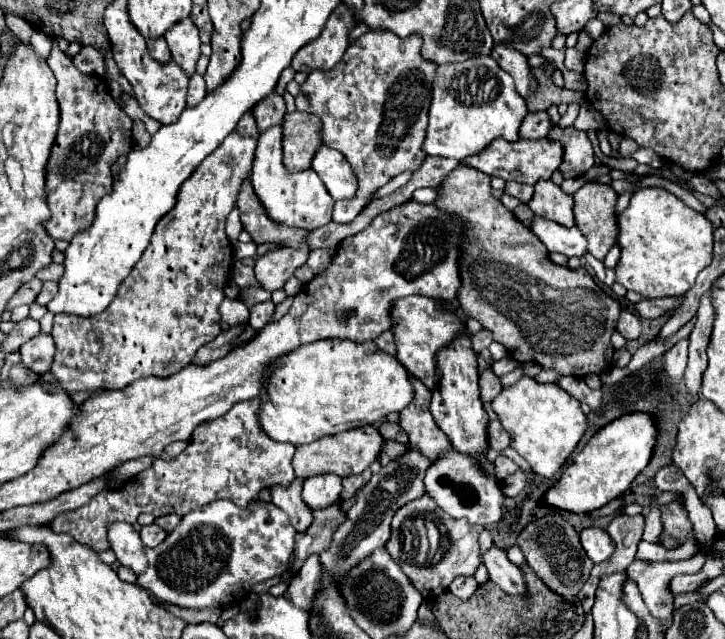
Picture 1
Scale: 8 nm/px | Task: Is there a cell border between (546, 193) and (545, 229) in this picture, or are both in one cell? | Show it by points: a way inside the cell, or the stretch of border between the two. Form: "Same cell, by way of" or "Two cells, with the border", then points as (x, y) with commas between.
Two cells, with the border (531, 214), (539, 214), (540, 216), (543, 216), (548, 220), (553, 220), (554, 222), (561, 224), (562, 226), (572, 227), (575, 225)

